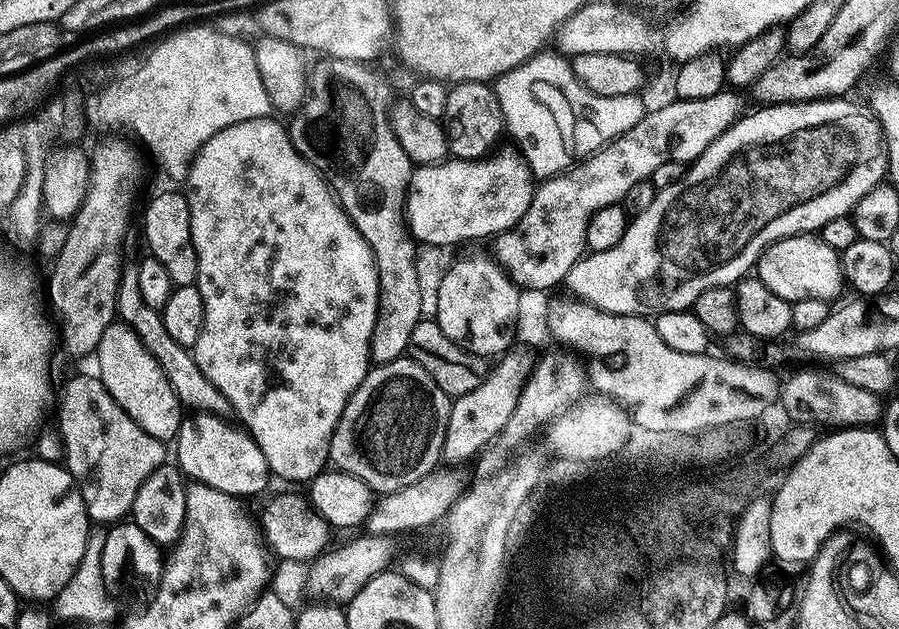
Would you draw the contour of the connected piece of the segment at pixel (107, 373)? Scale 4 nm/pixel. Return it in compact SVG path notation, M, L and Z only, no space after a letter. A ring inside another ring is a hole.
M123 322L108 324L95 348L95 358L98 379L106 386L114 402L118 402L118 406L122 406L122 410L126 410L146 434L165 442L175 441L182 423L180 399L174 394L162 366L131 325Z

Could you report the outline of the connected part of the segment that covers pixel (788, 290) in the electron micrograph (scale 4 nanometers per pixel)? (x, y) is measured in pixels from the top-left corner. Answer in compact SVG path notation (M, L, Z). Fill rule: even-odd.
M816 234L787 236L775 240L760 256L754 272L763 284L770 286L770 290L778 294L778 298L789 302L802 298L832 302L846 288L841 253L826 246L826 242Z

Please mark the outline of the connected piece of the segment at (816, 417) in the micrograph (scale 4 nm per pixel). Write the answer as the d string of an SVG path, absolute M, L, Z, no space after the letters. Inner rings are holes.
M798 372L790 377L787 381L783 381L780 395L778 397L779 407L784 407L784 412L789 416L789 421L804 422L808 419L813 420L816 424L829 424L827 427L832 430L841 430L844 428L868 428L876 426L882 420L882 400L875 392L860 389L858 386L848 385L844 380L839 378L828 378L816 372Z

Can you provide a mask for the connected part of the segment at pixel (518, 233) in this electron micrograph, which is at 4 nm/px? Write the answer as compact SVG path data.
M725 90L714 94L705 100L681 100L677 98L670 106L662 106L662 110L645 112L644 117L626 134L622 134L616 140L605 144L599 152L581 159L579 163L543 181L544 184L535 189L532 201L522 214L522 218L513 228L507 228L495 237L496 244L495 263L507 273L512 283L521 289L527 288L552 288L555 284L563 285L568 279L568 272L585 255L588 243L586 242L586 226L590 226L590 218L598 214L611 204L620 204L628 195L628 191L638 182L649 179L658 166L662 166L668 159L681 166L691 165L710 146L710 142L718 139L730 125L738 118L738 100L733 91Z

